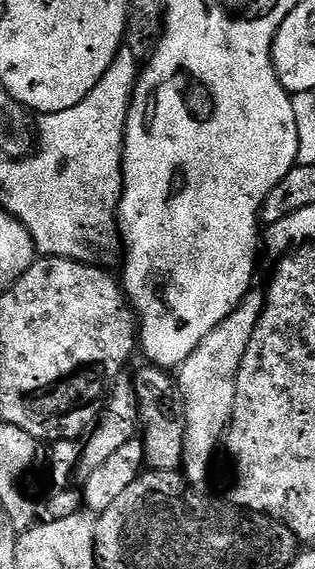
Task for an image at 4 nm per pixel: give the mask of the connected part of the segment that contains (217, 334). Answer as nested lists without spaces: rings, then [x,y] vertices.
[[[258,287],[251,288],[246,297],[208,336],[188,355],[188,359],[177,370],[176,384],[184,404],[186,418],[186,459],[184,476],[191,485],[198,487],[210,477],[210,460],[214,448],[219,448],[220,435],[225,434],[230,424],[230,412],[236,399],[236,379],[240,363],[244,363],[244,351],[252,343],[256,325],[266,306],[266,293]]]

